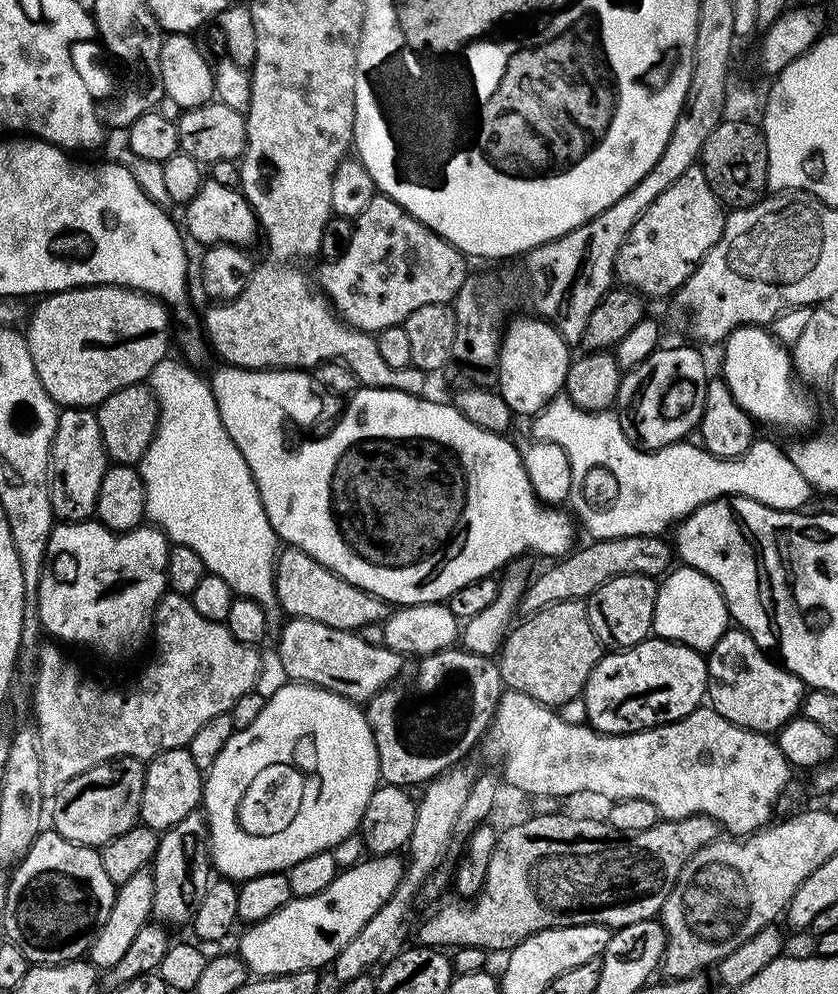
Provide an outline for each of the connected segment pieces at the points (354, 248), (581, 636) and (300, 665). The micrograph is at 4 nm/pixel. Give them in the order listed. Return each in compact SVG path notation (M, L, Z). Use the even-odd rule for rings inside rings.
M383 194L373 196L370 206L355 217L352 226L350 246L336 260L321 263L318 287L328 297L337 316L345 320L351 328L373 334L390 326L403 324L414 310L421 306L452 304L464 281L469 279L469 261L450 242L446 242L434 230L430 230L418 218L414 218L398 202Z
M582 600L558 602L525 615L523 619L520 625L517 623L508 633L498 653L503 687L513 692L530 694L530 698L534 698L540 704L559 710L564 703L582 696L586 678L590 678L602 655L600 639L594 634L594 626L590 626L587 603Z
M295 618L289 619L287 623L280 632L280 668L288 675L285 677L289 681L313 684L316 688L325 688L353 702L367 702L405 671L405 657L384 645L371 645L355 631L334 630L334 626L322 626L322 622Z

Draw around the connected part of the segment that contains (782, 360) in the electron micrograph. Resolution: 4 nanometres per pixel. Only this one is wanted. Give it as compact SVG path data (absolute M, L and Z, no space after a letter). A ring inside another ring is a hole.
M751 324L736 328L723 341L723 348L722 378L730 386L730 394L734 394L742 410L746 410L753 421L769 424L772 428L785 428L788 432L800 432L815 422L816 408L811 398L799 388L801 385L794 375L789 349L767 327Z

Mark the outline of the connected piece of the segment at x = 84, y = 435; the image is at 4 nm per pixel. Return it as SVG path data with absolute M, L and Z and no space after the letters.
M64 408L56 417L56 433L52 443L52 463L50 465L50 502L52 515L60 522L84 522L95 513L98 502L98 486L102 486L104 473L110 461L104 451L102 430L98 430L98 418L92 408Z

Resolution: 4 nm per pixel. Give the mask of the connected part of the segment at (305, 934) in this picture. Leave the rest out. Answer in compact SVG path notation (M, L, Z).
M393 854L364 858L351 868L337 871L334 882L330 882L322 894L297 896L286 906L274 910L270 918L247 925L240 936L240 959L249 973L260 978L327 969L346 942L386 906L402 882L405 867L405 861Z

